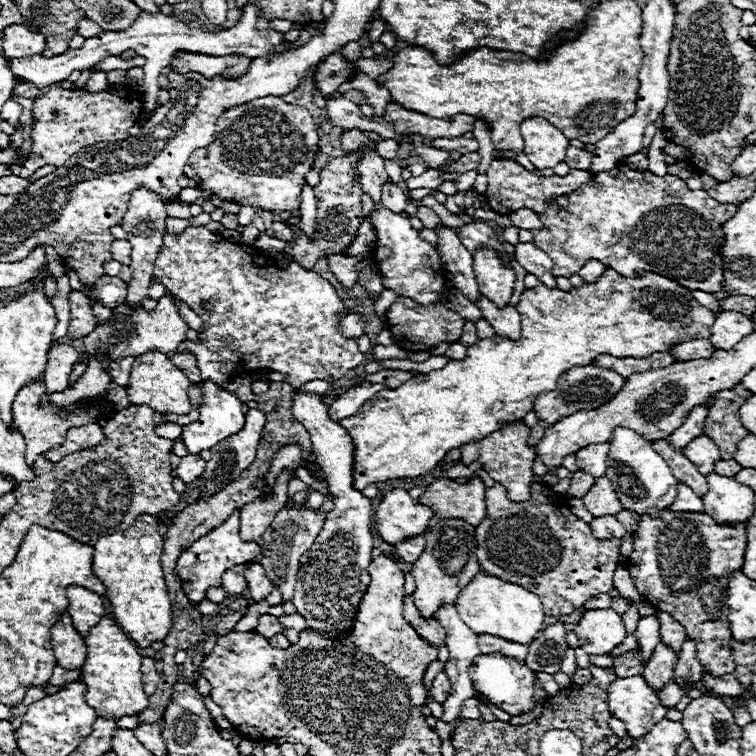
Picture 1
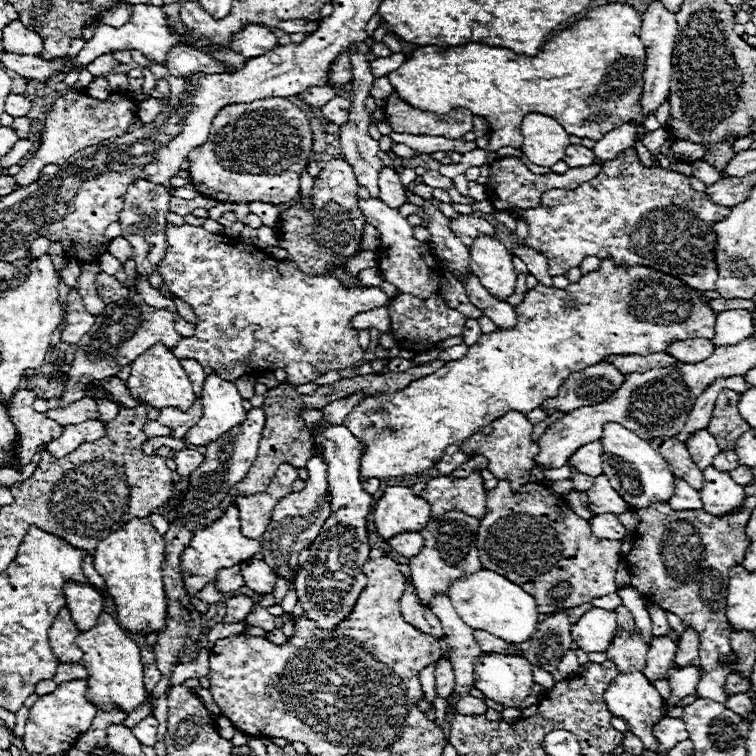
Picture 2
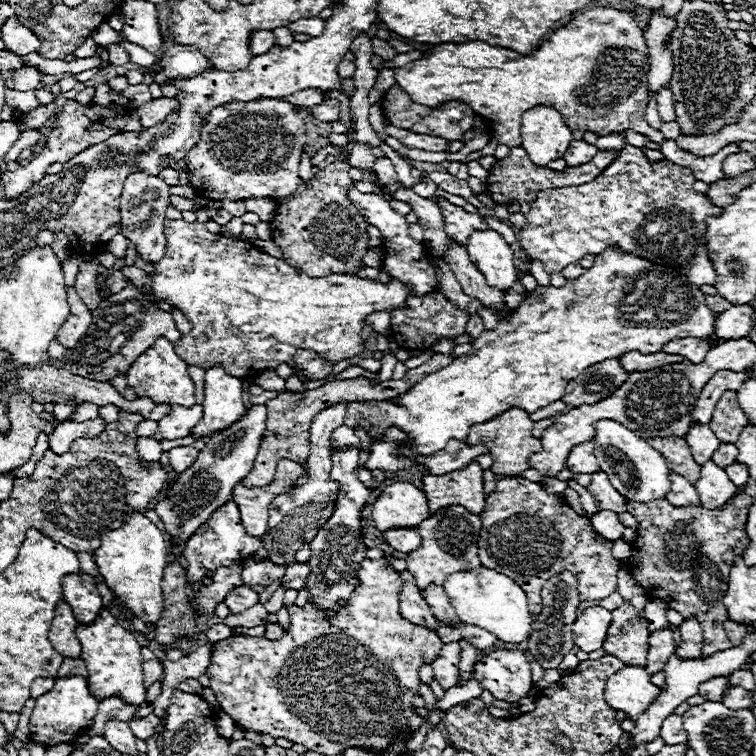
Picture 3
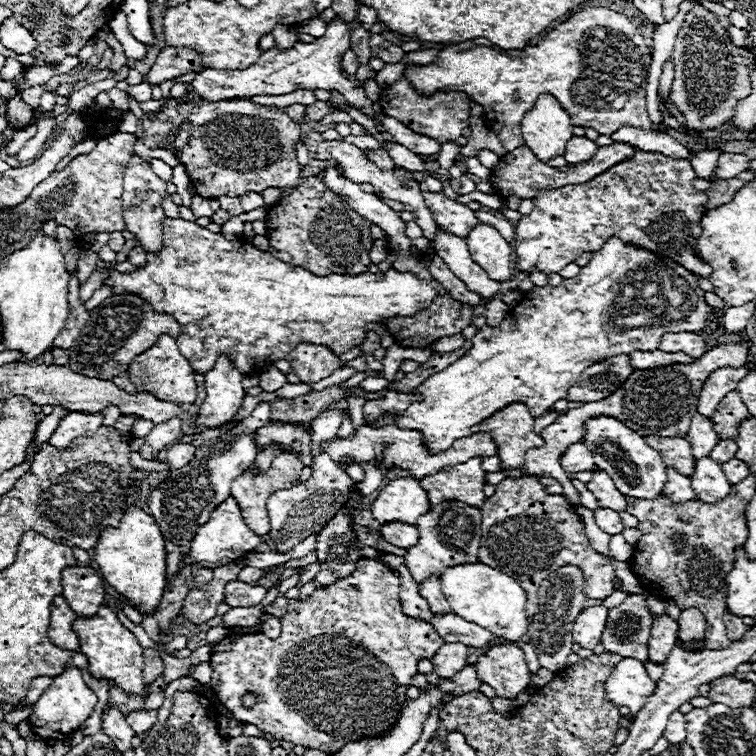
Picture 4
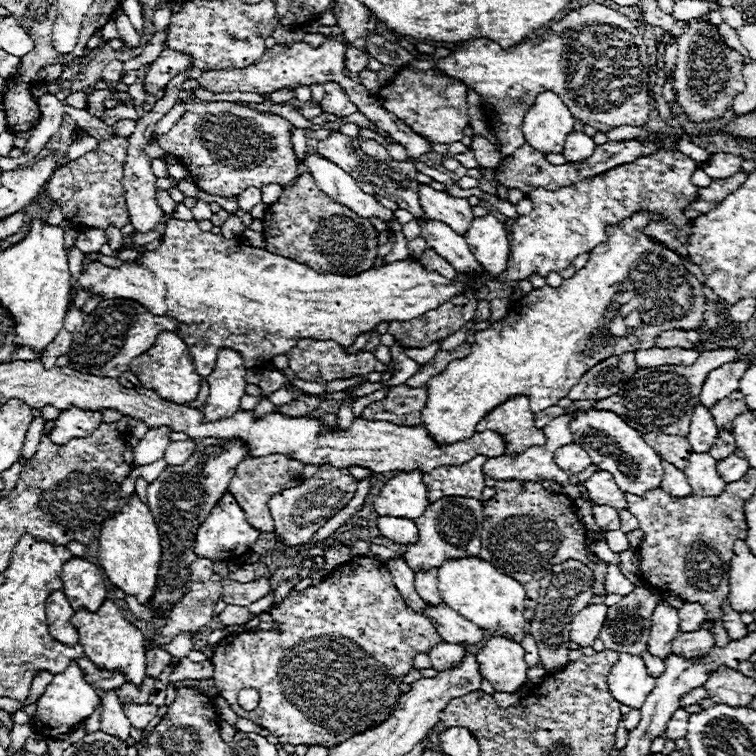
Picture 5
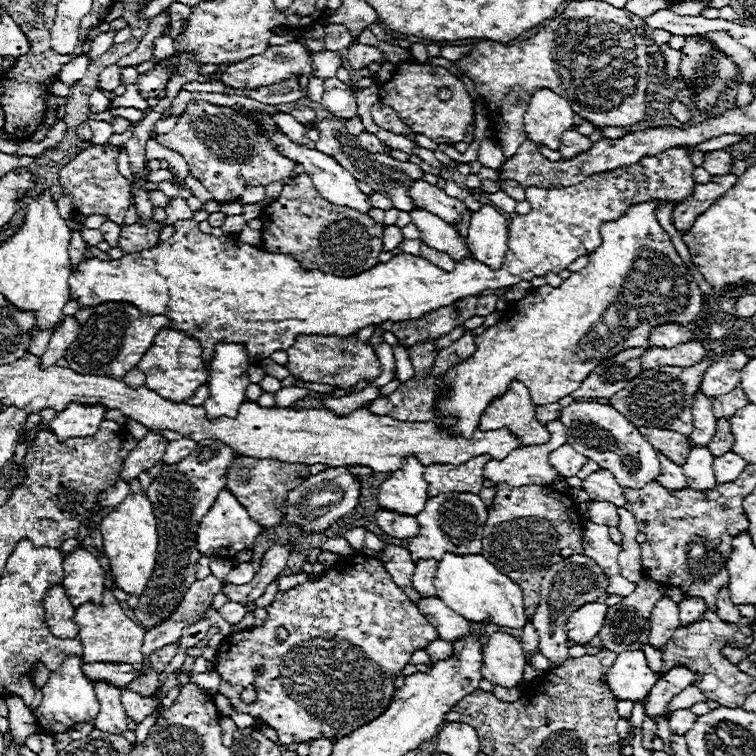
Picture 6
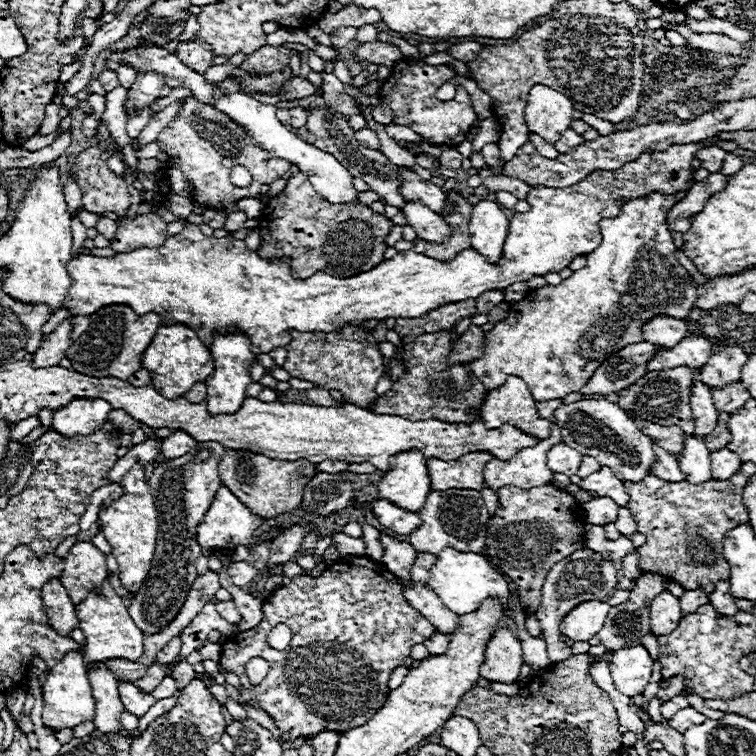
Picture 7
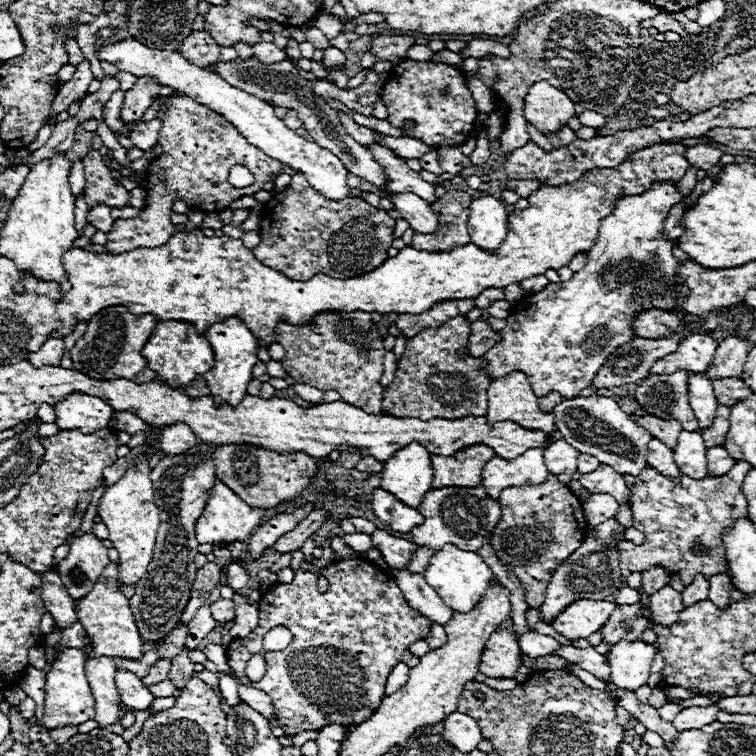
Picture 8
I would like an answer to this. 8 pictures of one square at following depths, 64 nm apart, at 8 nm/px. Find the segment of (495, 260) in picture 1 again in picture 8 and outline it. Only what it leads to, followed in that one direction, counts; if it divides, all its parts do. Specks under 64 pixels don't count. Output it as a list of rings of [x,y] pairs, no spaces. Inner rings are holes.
[[[480,196],[470,202],[470,238],[472,244],[486,252],[494,252],[508,232],[508,212],[502,200]]]

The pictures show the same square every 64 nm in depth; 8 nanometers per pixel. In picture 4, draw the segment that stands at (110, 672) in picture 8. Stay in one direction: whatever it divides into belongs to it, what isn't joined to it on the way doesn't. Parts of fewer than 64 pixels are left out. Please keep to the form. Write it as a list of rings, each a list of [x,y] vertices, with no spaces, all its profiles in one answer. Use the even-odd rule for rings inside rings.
[[[110,708],[110,710],[104,714],[102,732],[116,744],[116,748],[118,748],[120,752],[132,750],[134,730],[130,728],[130,724],[126,722],[126,718],[124,718],[116,708]]]

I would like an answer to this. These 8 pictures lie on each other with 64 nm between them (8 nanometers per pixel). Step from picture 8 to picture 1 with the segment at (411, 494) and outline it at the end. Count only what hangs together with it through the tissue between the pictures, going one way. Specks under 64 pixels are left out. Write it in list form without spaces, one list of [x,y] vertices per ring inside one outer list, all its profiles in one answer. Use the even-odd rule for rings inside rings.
[[[392,490],[384,494],[374,514],[374,528],[384,542],[396,546],[406,538],[422,536],[428,530],[432,516],[434,512],[416,504],[406,490]]]

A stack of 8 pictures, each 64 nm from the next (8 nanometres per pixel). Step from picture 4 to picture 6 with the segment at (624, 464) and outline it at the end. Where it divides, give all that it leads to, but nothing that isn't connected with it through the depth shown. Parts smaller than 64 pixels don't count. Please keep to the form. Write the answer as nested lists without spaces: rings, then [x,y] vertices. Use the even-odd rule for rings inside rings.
[[[574,402],[562,408],[558,418],[562,420],[562,424],[566,424],[566,432],[570,432],[568,444],[578,448],[578,452],[582,452],[584,456],[592,458],[600,468],[610,470],[618,484],[622,484],[622,488],[640,490],[648,482],[654,482],[658,478],[658,452],[618,410],[598,402]]]

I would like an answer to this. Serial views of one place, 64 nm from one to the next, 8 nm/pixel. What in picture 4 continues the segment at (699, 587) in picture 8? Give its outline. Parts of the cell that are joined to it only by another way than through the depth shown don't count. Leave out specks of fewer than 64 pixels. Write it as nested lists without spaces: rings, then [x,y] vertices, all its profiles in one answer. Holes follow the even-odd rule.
[[[688,608],[686,612],[680,614],[678,624],[680,624],[678,626],[678,638],[682,640],[684,650],[686,652],[694,652],[690,646],[704,638],[704,628],[706,628],[704,616],[696,608]]]

